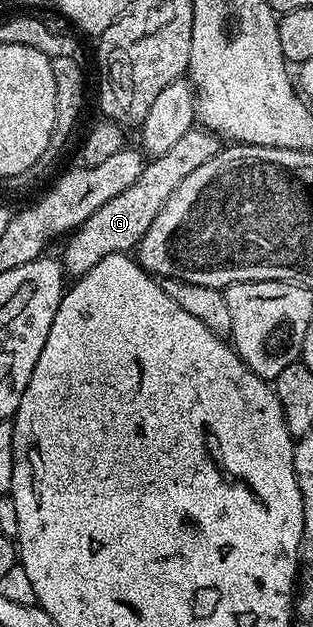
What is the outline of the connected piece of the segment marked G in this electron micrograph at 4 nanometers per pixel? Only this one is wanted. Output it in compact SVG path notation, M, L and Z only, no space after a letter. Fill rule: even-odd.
M191 129L168 149L168 153L153 156L143 166L140 177L124 189L124 193L119 193L117 197L112 197L112 201L104 201L92 217L88 217L75 227L72 234L65 240L66 248L60 254L60 262L65 274L70 277L77 277L88 273L96 261L104 261L104 257L117 255L119 253L130 253L138 246L138 242L148 233L148 225L156 221L156 213L164 209L164 201L172 197L172 193L192 173L195 169L200 169L204 161L212 161L220 149L219 136L212 131L205 129Z

